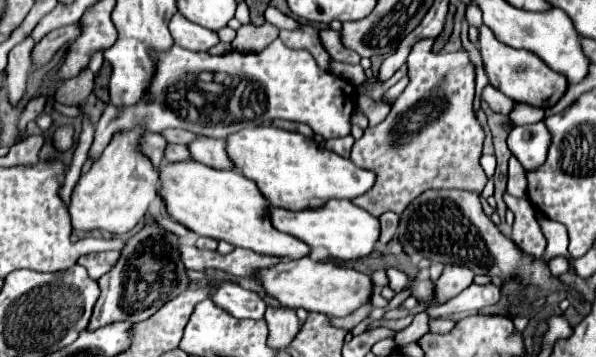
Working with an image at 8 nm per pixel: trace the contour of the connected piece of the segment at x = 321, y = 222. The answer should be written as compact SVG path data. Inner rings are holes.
M332 199L324 207L304 209L304 211L288 211L288 209L280 209L280 207L272 207L270 215L272 215L272 225L278 231L294 235L312 247L309 256L314 261L330 260L330 253L332 253L332 257L342 259L342 261L362 259L374 251L376 241L380 237L380 221L374 215L370 215L368 211L356 207L352 201Z

